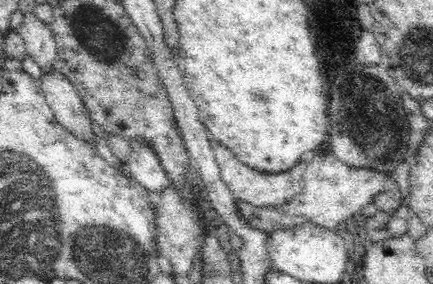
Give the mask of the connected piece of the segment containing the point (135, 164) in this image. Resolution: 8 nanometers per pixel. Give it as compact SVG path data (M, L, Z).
M129 141L131 155L126 170L147 193L162 193L172 187L157 156L142 141Z

